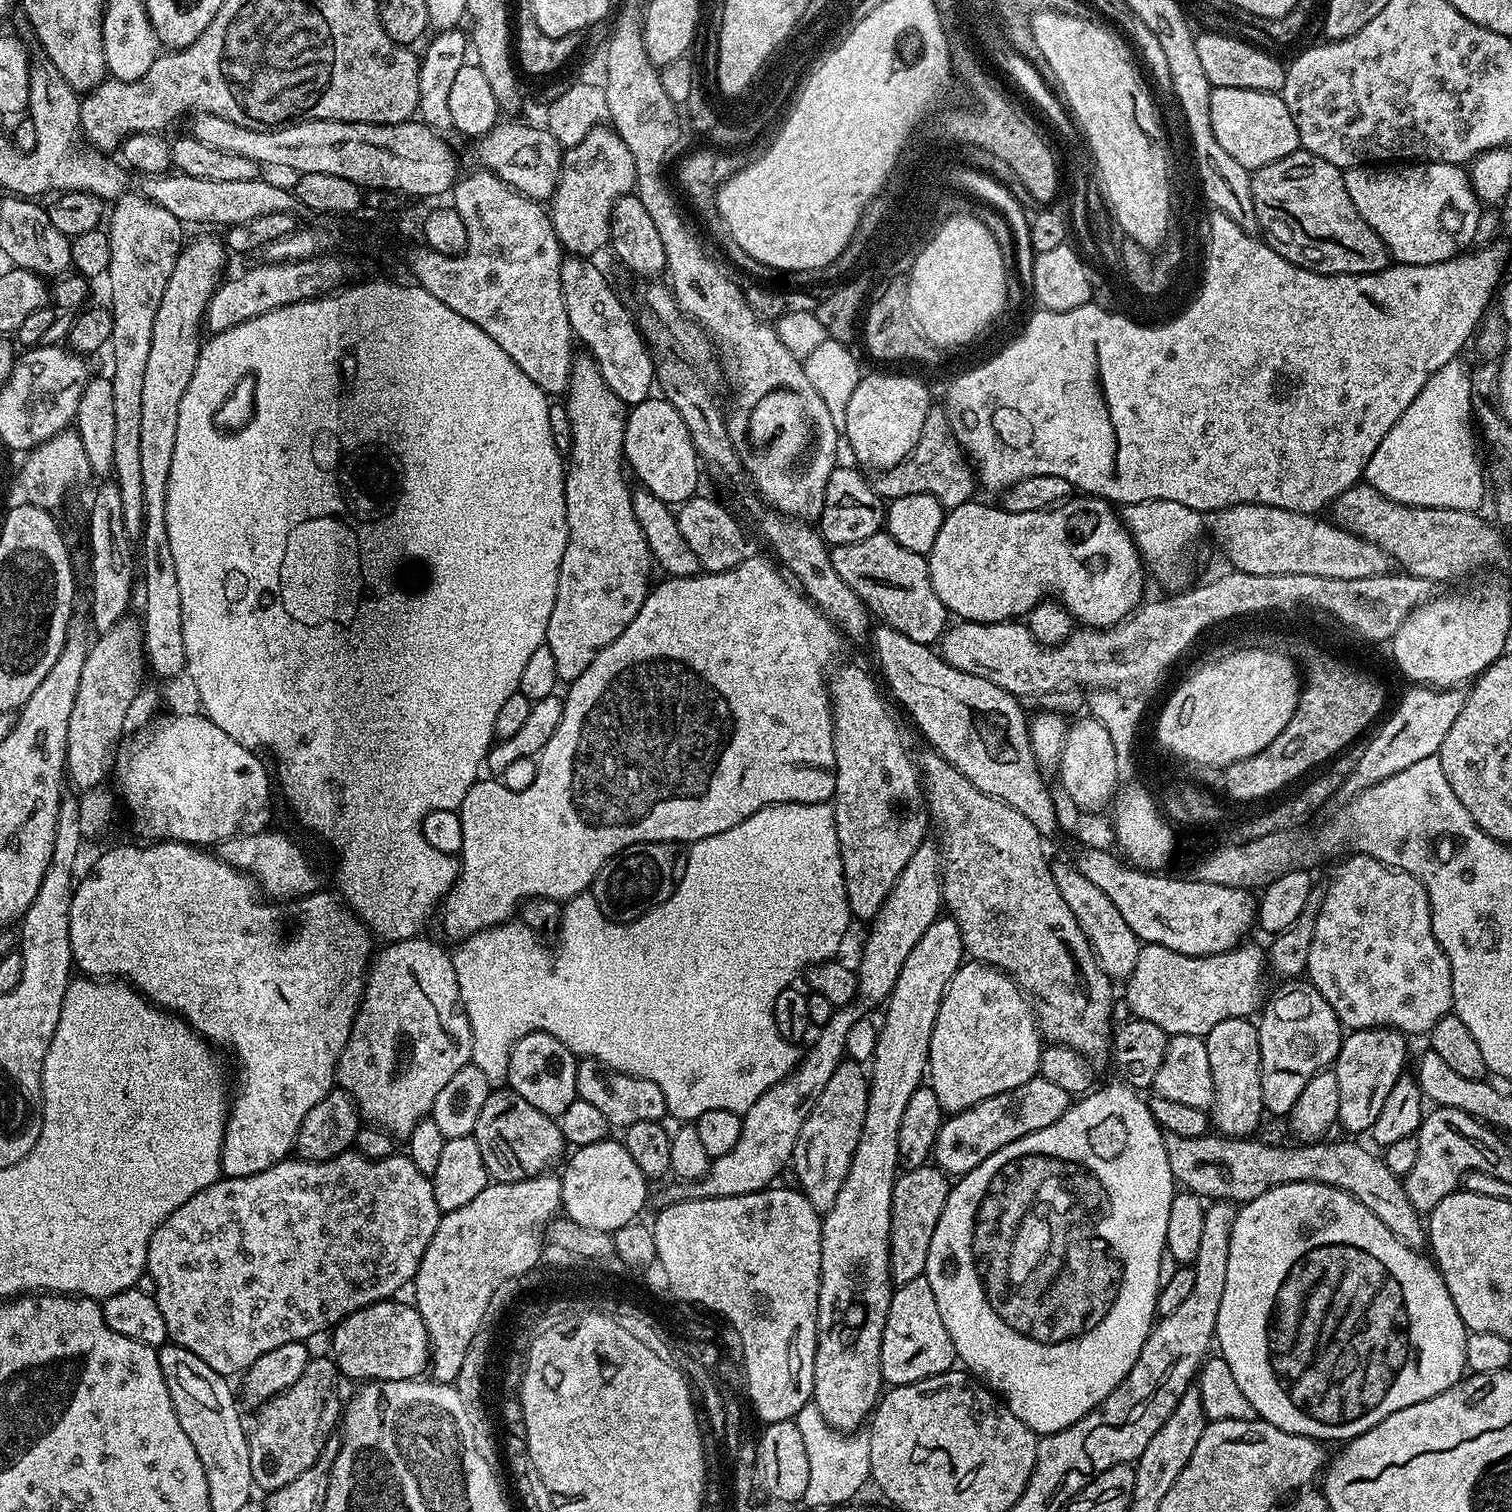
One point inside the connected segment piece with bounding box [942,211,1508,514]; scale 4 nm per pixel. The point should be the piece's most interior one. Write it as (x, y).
(1276, 388)

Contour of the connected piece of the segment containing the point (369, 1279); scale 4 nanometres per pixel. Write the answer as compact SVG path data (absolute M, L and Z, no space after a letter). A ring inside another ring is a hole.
M349 1150L329 1160L289 1158L253 1176L218 1179L206 1186L206 1190L194 1194L190 1202L178 1206L178 1210L174 1210L174 1214L170 1214L170 1218L166 1218L152 1232L146 1272L149 1277L152 1275L150 1288L158 1302L158 1310L162 1310L168 1340L190 1350L190 1354L198 1354L198 1358L202 1358L210 1370L235 1378L247 1372L250 1365L262 1358L262 1354L278 1346L286 1346L286 1342L311 1341L311 1336L318 1335L323 1328L331 1329L351 1312L367 1304L377 1304L380 1300L395 1297L403 1284L411 1285L416 1279L422 1254L426 1254L426 1246L430 1246L430 1238L434 1238L434 1230L438 1230L441 1215L438 1202L434 1202L431 1179L422 1174L422 1170L418 1170L407 1155L393 1154L390 1158L371 1160L361 1152Z

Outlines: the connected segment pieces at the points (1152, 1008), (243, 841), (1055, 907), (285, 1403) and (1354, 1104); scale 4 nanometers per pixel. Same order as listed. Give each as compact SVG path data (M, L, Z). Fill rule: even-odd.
M1245 942L1222 954L1209 956L1191 956L1178 954L1178 950L1170 950L1166 946L1144 944L1138 954L1138 962L1128 975L1128 1008L1138 1020L1149 1020L1154 1026L1162 1026L1169 1036L1190 1034L1191 1036L1207 1036L1218 1022L1226 1022L1226 1018L1251 1017L1252 1011L1265 1003L1264 968L1266 969L1266 952L1263 947Z
M265 830L254 834L240 834L219 845L219 855L231 868L247 872L260 885L265 897L276 902L298 900L309 896L321 887L320 876L308 856L288 836L280 832Z
M924 750L921 756L918 756L918 767L920 770L920 779L926 789L926 807L928 810L928 819L931 827L934 829L935 835L938 837L938 847L942 857L942 883L944 886L944 903L943 907L950 911L951 919L955 920L960 933L962 934L962 942L964 943L965 953L973 961L982 964L991 964L993 968L998 968L1002 972L1007 972L1021 989L1034 1001L1034 1015L1038 1021L1040 1035L1045 1041L1053 1044L1064 1044L1067 1048L1072 1048L1078 1054L1082 1054L1084 1059L1089 1062L1097 1062L1096 1060L1108 1060L1110 1049L1112 1046L1112 1038L1114 1035L1114 1023L1112 1024L1112 987L1114 981L1112 977L1107 976L1102 969L1100 963L1096 961L1091 951L1084 950L1088 948L1088 939L1082 930L1082 926L1078 926L1078 918L1074 918L1074 910L1070 910L1070 906L1066 906L1066 898L1062 898L1062 894L1058 890L1058 886L1052 877L1052 864L1050 860L1044 857L1045 837L1040 836L1037 827L1030 822L1030 819L1018 812L1014 807L990 794L983 793L973 786L959 771L951 765L946 758L939 753ZM1068 948L1082 948L1084 952L1080 952L1077 956L1072 956L1072 952Z
M313 1355L302 1378L284 1392L270 1397L255 1409L256 1421L250 1424L250 1474L252 1483L261 1493L267 1494L294 1482L298 1474L310 1470L322 1454L326 1442L337 1431L342 1420L342 1400L336 1391L342 1377L336 1361L327 1355Z
M1357 1028L1341 1039L1334 1071L1338 1078L1338 1124L1348 1131L1345 1133L1367 1133L1376 1124L1390 1090L1406 1072L1404 1059L1408 1056L1408 1044L1404 1040L1407 1040L1405 1033L1397 1028Z

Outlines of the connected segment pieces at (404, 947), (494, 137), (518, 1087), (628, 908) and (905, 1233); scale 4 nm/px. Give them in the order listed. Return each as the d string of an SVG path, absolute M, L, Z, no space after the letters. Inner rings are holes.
M424 939L393 940L385 943L381 952L379 949L375 953L368 969L368 978L364 981L364 997L360 999L360 1009L356 1012L356 1021L352 1023L350 1038L342 1050L336 1067L336 1079L339 1087L352 1096L352 1101L356 1103L356 1109L360 1112L361 1117L369 1125L383 1128L393 1138L399 1138L399 1136L407 1138L411 1135L414 1126L418 1126L418 1122L425 1120L431 1113L434 1098L438 1098L438 1090L442 1090L442 1086L446 1086L446 1082L450 1082L450 1078L454 1078L454 1074L458 1074L458 1070L462 1070L462 1066L472 1063L472 1031L468 1015L464 1012L462 993L458 990L458 978L449 949L444 949L442 945L435 944L432 940Z
M497 123L484 136L479 137L476 152L487 171L493 172L515 192L529 196L532 200L551 201L556 192L556 180L560 177L562 159L561 144L544 126L531 128L528 124Z
M549 1032L526 1034L526 1038L518 1041L510 1054L510 1062L506 1065L506 1084L518 1094L522 1094L522 1098L526 1098L530 1106L542 1110L550 1117L559 1118L562 1110L566 1110L570 1102L578 1099L577 1063L577 1057L572 1055L572 1051Z
M646 842L630 846L606 861L602 870L598 870L596 880L590 889L593 898L602 910L602 914L606 914L606 918L610 918L615 924L628 924L631 920L638 920L640 916L646 915L651 908L657 908L659 904L666 902L666 898L670 898L670 894L676 889L678 883L676 852L677 849L671 844Z
M926 1163L920 1168L909 1168L897 1175L890 1210L892 1248L888 1252L888 1269L893 1285L914 1282L914 1278L924 1275L926 1257L930 1255L930 1241L934 1238L934 1226L938 1226L938 1218L942 1218L949 1187L949 1177L931 1163Z

